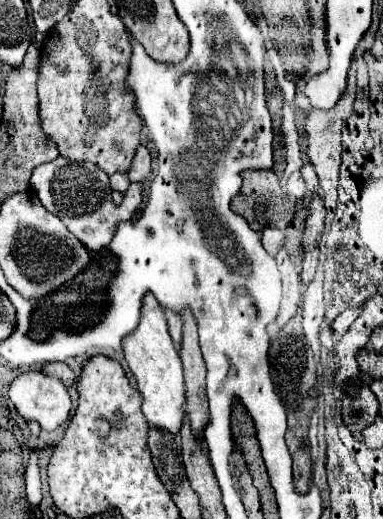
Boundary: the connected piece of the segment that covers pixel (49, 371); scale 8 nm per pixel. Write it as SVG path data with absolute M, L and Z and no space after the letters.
M48 363L48 365L42 367L42 373L44 373L44 375L50 375L50 377L62 379L62 383L64 383L66 387L72 387L74 381L76 381L74 371L72 371L66 363Z

